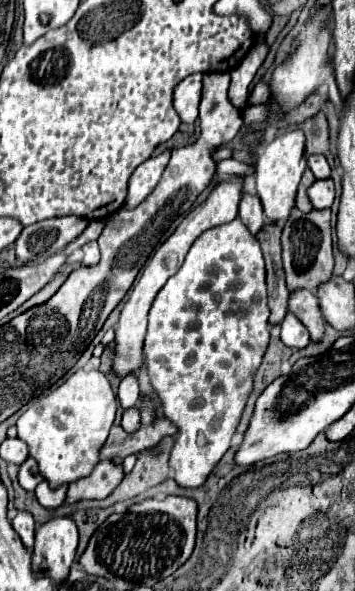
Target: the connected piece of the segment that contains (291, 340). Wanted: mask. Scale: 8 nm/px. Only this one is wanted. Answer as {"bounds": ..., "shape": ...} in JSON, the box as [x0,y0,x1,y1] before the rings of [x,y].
{"bounds":[281,313,309,349],"shape":[[[287,313],[283,323],[281,323],[281,341],[287,347],[299,347],[299,349],[309,343],[307,329],[303,327],[303,323],[293,313]]]}

